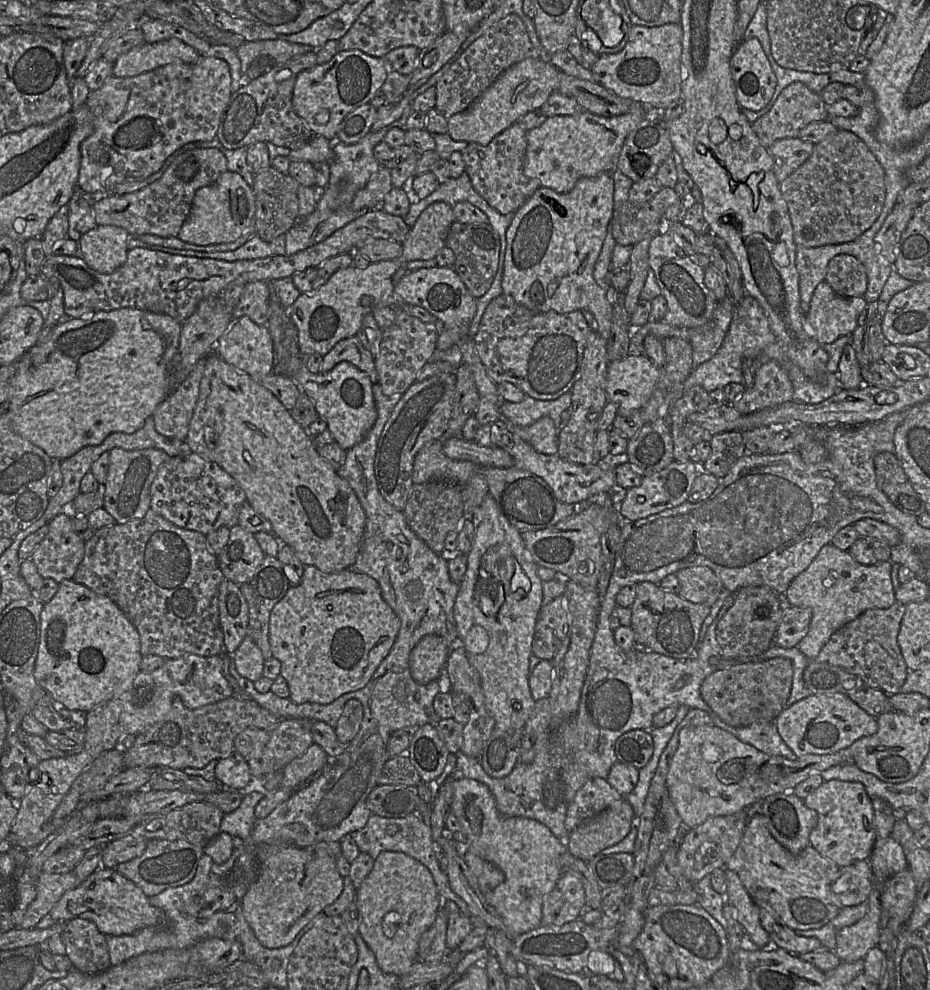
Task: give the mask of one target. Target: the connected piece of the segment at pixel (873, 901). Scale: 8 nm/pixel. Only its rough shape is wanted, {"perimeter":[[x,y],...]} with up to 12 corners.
{"perimeter":[[873,885],[866,915],[836,933],[841,961],[863,959],[878,946],[880,887]]}

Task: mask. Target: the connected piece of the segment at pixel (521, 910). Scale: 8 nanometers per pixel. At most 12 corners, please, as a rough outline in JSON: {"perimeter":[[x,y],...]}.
{"perimeter":[[456,776],[465,848],[498,867],[486,902],[515,934],[541,926],[566,842],[503,816],[489,788]]}

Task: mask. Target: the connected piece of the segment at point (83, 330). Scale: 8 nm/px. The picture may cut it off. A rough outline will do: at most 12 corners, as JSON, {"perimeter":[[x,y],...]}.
{"perimeter":[[63,319],[16,360],[14,430],[52,459],[138,431],[182,323]]}

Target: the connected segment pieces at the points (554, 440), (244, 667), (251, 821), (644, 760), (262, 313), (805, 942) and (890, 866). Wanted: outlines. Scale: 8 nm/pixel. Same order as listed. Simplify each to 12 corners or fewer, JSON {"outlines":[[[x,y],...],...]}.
{"outlines":[[[550,417],[527,427],[508,423],[513,434],[537,452],[558,454],[558,433]],[[250,636],[232,654],[237,672],[255,682],[264,658]],[[246,790],[239,807],[224,814],[220,831],[249,838],[264,794]],[[648,730],[628,731],[615,743],[617,761],[638,770],[649,762]],[[250,282],[233,309],[267,327],[270,283]],[[764,908],[760,922],[771,944],[793,954],[824,948]],[[878,839],[868,861],[880,882],[908,868],[902,846]]]}

